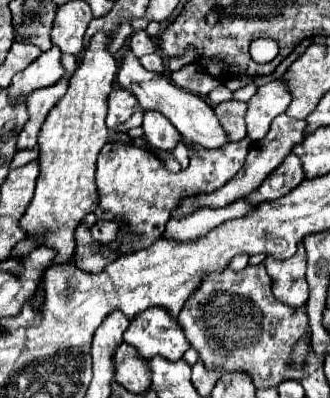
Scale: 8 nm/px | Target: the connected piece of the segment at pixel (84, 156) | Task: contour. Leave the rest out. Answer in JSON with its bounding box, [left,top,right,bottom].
[19,32,117,264]

